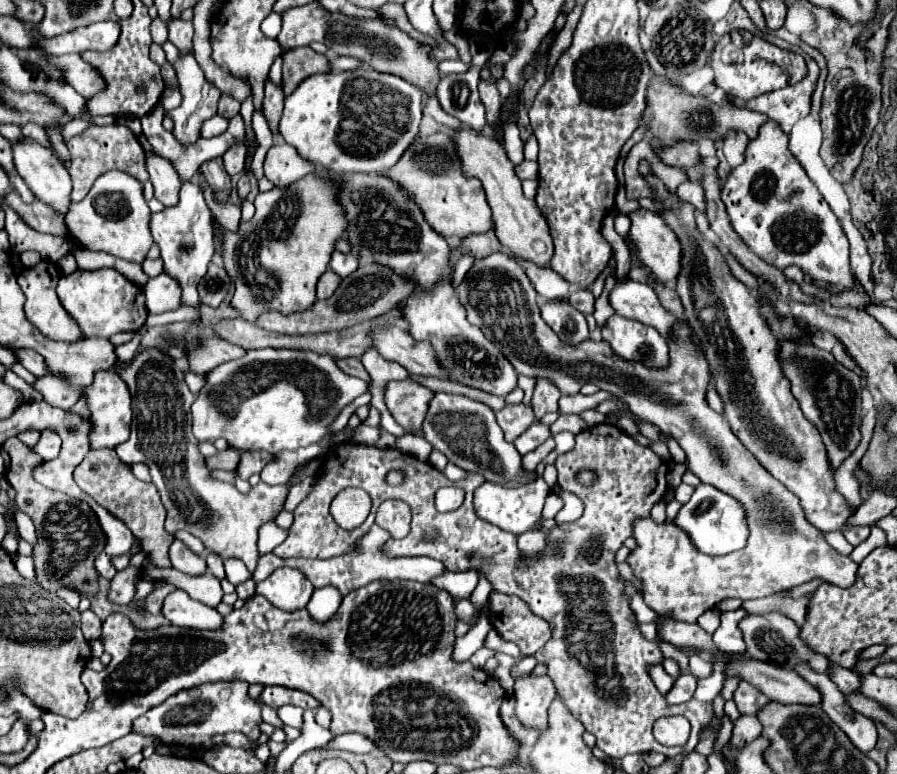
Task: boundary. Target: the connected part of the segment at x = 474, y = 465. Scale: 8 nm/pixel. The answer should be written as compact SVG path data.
M436 393L434 401L430 403L426 421L424 421L424 437L426 441L446 455L446 459L454 465L458 465L464 471L470 473L480 473L486 477L490 483L498 485L526 485L534 481L536 475L522 473L520 465L520 453L516 451L514 445L504 441L504 433L500 425L496 423L494 411L474 399L468 399L464 395L446 395L446 393Z

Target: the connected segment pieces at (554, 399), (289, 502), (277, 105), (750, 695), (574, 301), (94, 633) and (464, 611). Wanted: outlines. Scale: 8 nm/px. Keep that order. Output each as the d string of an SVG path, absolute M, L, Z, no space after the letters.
M538 377L534 387L534 397L532 397L532 409L536 419L542 419L550 411L558 411L558 399L560 399L558 387L550 379Z
M306 479L302 483L292 486L290 493L288 493L288 499L284 503L284 509L289 512L294 511L294 507L300 503L304 498L308 496L308 493L312 491L314 479Z
M266 79L266 97L264 97L264 115L270 123L270 131L278 133L278 121L282 115L282 107L284 107L284 93L282 87L272 83L270 79Z
M742 681L740 687L734 691L734 703L742 715L758 715L758 711L766 707L770 699L752 683Z
M588 289L574 291L568 301L570 301L570 305L572 305L574 309L578 309L578 311L584 313L584 315L594 313L594 297L592 297L592 293L590 293Z
M88 609L81 613L81 630L88 642L98 639L102 632L102 621Z
M456 599L456 613L460 619L472 621L474 615L474 605L470 603L470 599Z

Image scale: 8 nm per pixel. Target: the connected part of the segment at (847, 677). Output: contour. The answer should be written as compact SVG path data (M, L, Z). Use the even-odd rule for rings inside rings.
M830 665L828 669L828 675L830 679L838 685L838 689L844 693L844 695L852 695L852 693L860 693L860 687L862 687L862 681L860 677L854 673L854 671L848 671L848 669L842 669L838 665Z

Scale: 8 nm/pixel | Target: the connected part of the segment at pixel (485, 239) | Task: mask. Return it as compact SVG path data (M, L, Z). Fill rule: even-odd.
M494 233L474 235L474 237L462 239L460 247L454 249L454 253L452 253L450 259L456 263L462 253L470 253L470 255L474 255L478 259L478 257L486 257L486 255L490 255L494 251L502 251L502 245L498 245L498 239L494 237Z

